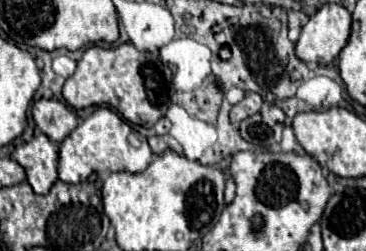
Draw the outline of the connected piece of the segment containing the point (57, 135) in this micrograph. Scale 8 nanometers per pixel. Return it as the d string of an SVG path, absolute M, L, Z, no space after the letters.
M55 99L35 101L31 113L35 125L55 143L61 143L77 127L77 115Z

